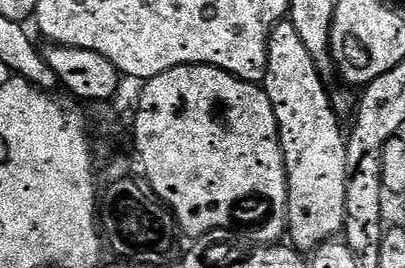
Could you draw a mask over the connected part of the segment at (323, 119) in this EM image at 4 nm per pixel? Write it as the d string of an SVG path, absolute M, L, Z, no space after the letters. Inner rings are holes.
M283 20L270 33L266 53L264 89L278 121L278 139L286 161L288 180L288 238L295 250L313 252L326 242L337 239L346 224L346 138L340 115L330 107L330 90L319 74L308 48L300 44L300 35L288 20Z

